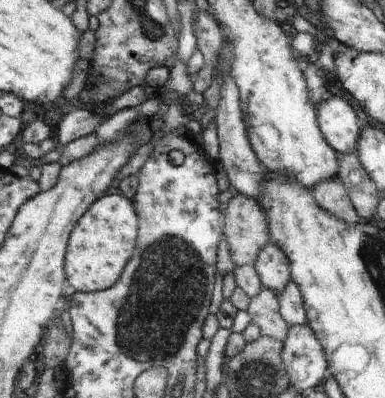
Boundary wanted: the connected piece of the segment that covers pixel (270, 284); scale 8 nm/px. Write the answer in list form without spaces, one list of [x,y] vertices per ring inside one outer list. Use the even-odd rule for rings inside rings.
[[[273,244],[265,245],[261,249],[256,263],[253,263],[259,272],[259,277],[266,288],[277,293],[285,291],[285,287],[292,281],[291,263],[280,246]]]

